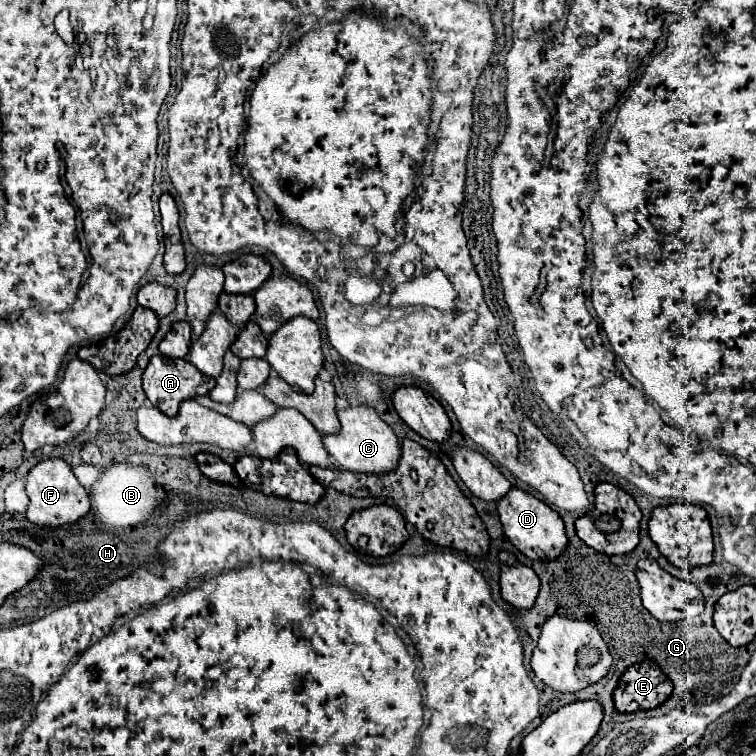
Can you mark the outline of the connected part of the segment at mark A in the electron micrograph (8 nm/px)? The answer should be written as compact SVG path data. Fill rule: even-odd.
M160 354L152 356L152 360L150 360L150 364L144 372L144 392L146 392L148 400L168 416L176 416L178 408L184 400L192 400L200 394L210 394L214 384L216 384L214 378L208 378L208 376L200 374L190 362L186 362L182 358L176 358L176 360L164 358Z

